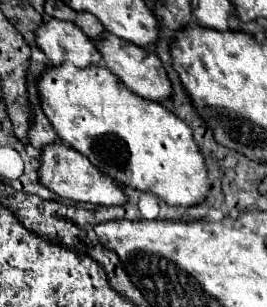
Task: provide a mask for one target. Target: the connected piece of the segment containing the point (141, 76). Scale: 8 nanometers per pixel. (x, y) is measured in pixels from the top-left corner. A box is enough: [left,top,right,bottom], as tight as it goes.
[95,33,173,103]

